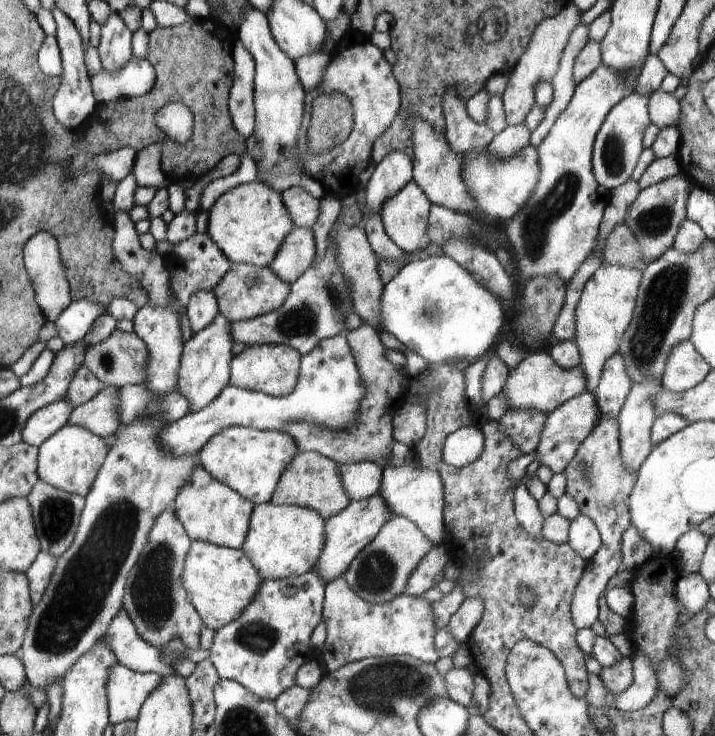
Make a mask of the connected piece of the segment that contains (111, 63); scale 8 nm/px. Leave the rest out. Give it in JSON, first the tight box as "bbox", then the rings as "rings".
{"bbox":[97,11,132,74],"rings":[[[111,11],[108,20],[101,26],[101,40],[97,47],[102,67],[114,74],[132,58],[132,30],[126,27],[118,12]]]}

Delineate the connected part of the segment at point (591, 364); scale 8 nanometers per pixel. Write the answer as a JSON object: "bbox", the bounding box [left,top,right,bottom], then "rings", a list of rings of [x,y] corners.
{"bbox":[571,263,642,394],"rings":[[[603,263],[594,274],[592,278],[586,282],[584,290],[582,290],[580,300],[576,306],[576,316],[571,321],[571,340],[576,344],[581,358],[581,369],[583,372],[583,379],[586,382],[585,390],[594,394],[600,382],[604,370],[604,364],[618,353],[622,338],[632,322],[636,298],[638,295],[638,288],[640,287],[640,280],[642,280],[642,273],[638,270],[611,266]]]}

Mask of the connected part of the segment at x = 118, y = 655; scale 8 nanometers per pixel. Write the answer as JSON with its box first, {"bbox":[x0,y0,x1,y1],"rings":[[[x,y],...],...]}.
{"bbox":[98,604,178,677],"rings":[[[124,604],[110,622],[106,634],[98,642],[108,646],[108,650],[112,650],[117,662],[134,672],[140,672],[140,674],[150,672],[162,677],[178,674],[174,666],[168,666],[162,660],[162,654],[158,648],[154,648],[150,642],[140,638],[134,622],[128,615],[128,610],[124,610]]]}

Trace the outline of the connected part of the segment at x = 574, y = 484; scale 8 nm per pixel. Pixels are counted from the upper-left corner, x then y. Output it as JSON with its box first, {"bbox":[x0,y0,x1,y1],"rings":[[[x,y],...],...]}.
{"bbox":[566,415,637,629],"rings":[[[600,415],[592,433],[582,442],[566,470],[568,480],[566,493],[576,500],[582,515],[588,516],[596,524],[601,537],[601,547],[592,560],[587,562],[588,570],[583,573],[572,598],[572,621],[580,629],[591,629],[599,621],[599,606],[603,603],[603,593],[607,585],[618,573],[622,564],[622,535],[631,525],[628,502],[637,472],[630,472],[620,458],[619,428],[617,420]]]}

